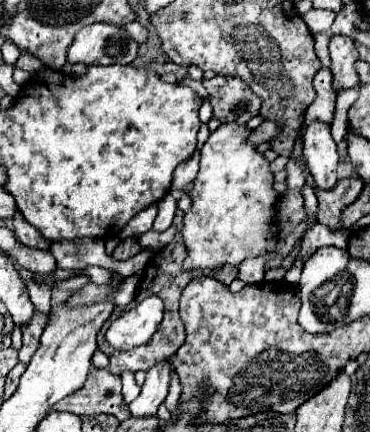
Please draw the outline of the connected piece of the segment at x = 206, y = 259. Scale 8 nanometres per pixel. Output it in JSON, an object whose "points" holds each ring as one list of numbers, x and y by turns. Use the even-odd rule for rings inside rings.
{"points":[[227,123,215,129,201,149,201,169,191,189,191,209,183,219,183,243,187,257,183,271,221,269,223,265,239,267,245,259,267,255,275,249,277,239,269,235,273,207,281,195,273,189,269,161,249,143,247,125]]}

